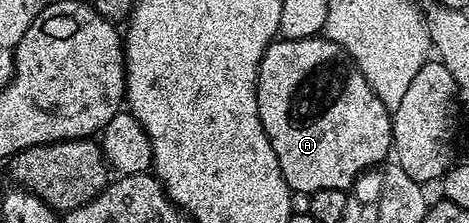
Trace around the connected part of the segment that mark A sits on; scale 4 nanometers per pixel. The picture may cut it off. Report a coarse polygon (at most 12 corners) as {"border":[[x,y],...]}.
{"border":[[276,38],[255,84],[292,192],[347,191],[392,112],[331,39]]}

